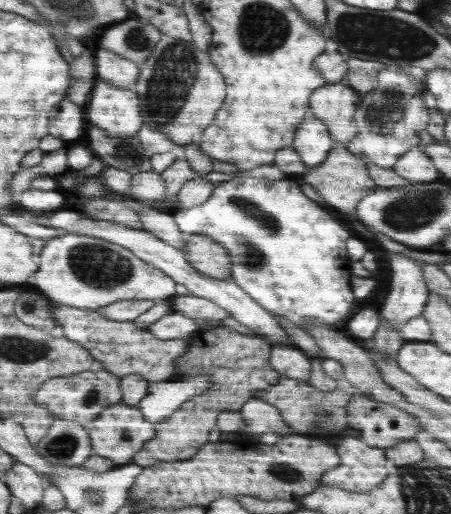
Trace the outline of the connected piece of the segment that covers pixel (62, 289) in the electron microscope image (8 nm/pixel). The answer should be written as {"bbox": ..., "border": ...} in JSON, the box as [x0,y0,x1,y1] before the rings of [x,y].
{"bbox":[33,233,177,310],"border":[[[61,233],[57,237],[49,239],[37,259],[41,261],[40,271],[34,275],[33,287],[41,290],[52,302],[69,305],[73,308],[98,310],[100,307],[122,300],[163,300],[174,296],[176,291],[174,287],[177,283],[171,277],[168,277],[156,266],[142,261],[130,249],[84,233]]]}

